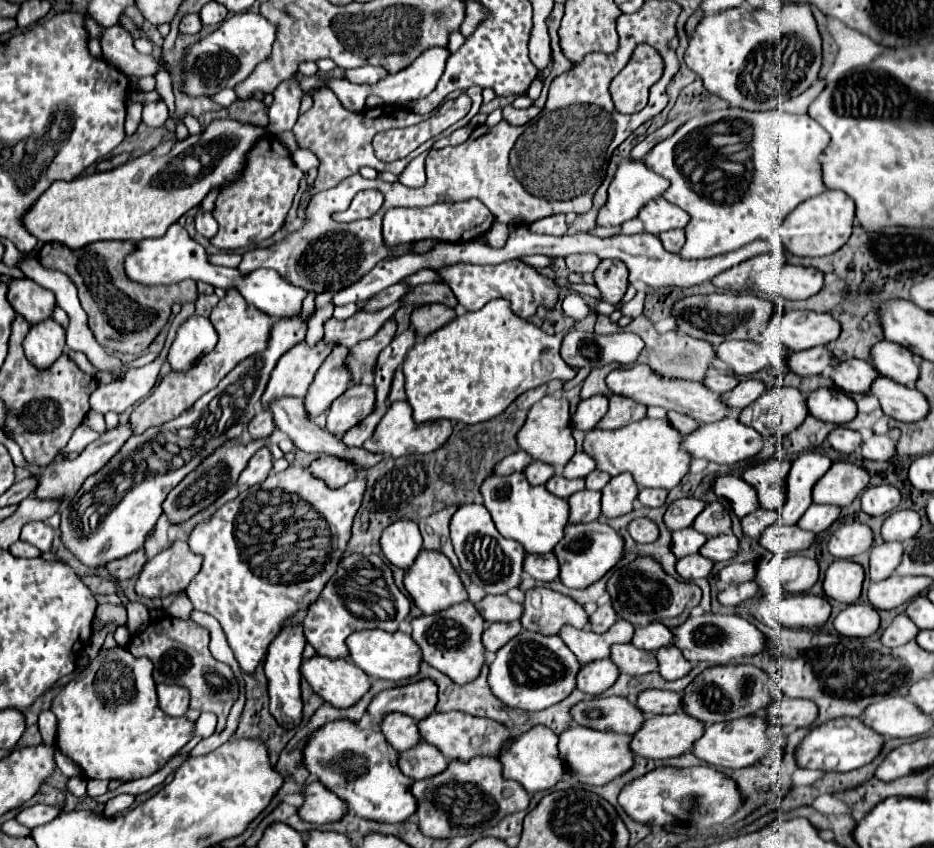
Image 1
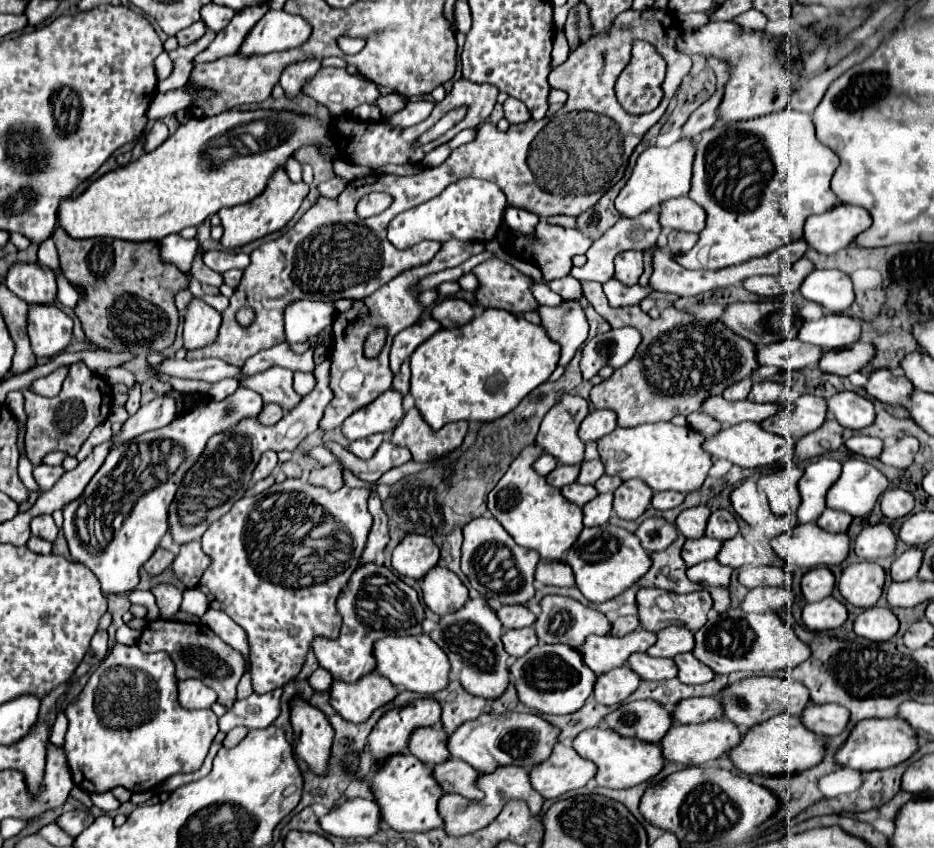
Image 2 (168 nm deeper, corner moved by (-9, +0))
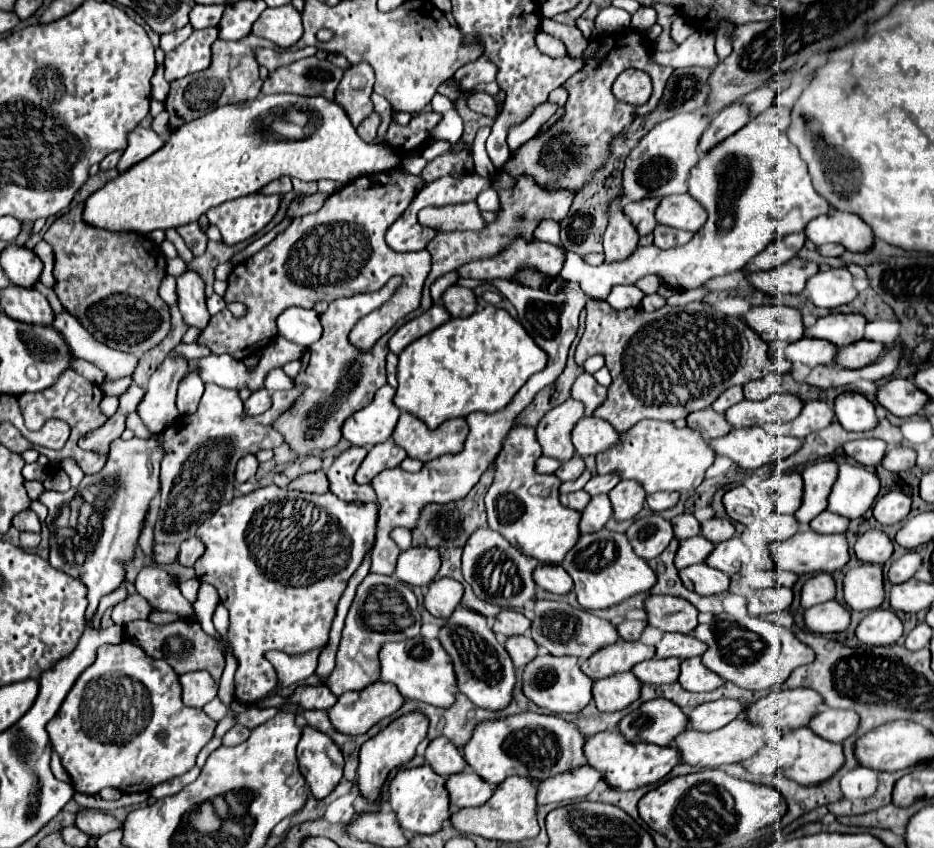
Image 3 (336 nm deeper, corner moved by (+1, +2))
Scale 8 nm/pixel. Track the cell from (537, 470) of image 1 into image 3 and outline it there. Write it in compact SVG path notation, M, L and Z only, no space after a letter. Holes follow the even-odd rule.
M573 456L571 460L563 462L561 468L559 468L555 474L565 482L565 480L575 480L575 478L579 478L583 472L585 472L585 462L583 462L583 458Z

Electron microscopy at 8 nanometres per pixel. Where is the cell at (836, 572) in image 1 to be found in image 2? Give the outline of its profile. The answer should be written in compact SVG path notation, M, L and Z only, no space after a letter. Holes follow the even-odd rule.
M857 562L843 568L839 580L839 592L849 604L869 608L877 604L883 584L885 584L885 572L879 564Z

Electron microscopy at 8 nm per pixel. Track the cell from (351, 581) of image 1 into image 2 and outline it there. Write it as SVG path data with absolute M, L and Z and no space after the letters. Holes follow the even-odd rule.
M373 562L355 568L351 580L339 594L337 608L343 618L337 640L315 640L313 652L319 660L319 666L345 682L355 682L357 678L375 670L375 658L371 654L375 640L385 636L421 634L421 622L425 618L417 592L393 570Z

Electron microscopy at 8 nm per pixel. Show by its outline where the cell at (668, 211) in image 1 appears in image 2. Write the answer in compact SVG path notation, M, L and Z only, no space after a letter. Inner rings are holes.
M687 196L665 200L659 210L659 224L671 230L701 232L705 226L705 210Z

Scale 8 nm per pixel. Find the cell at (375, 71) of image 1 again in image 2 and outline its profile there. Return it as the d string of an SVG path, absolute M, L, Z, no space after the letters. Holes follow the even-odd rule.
M321 68L303 88L305 94L325 104L335 116L353 112L363 102L377 102L381 92L363 74L349 74L345 68Z

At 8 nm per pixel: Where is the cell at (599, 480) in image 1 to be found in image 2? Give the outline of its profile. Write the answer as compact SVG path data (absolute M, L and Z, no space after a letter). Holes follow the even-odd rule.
M603 474L597 482L595 482L595 488L597 488L597 492L613 492L613 490L617 490L619 488L619 484L621 484L623 480L619 478L619 476L609 476L609 474Z

